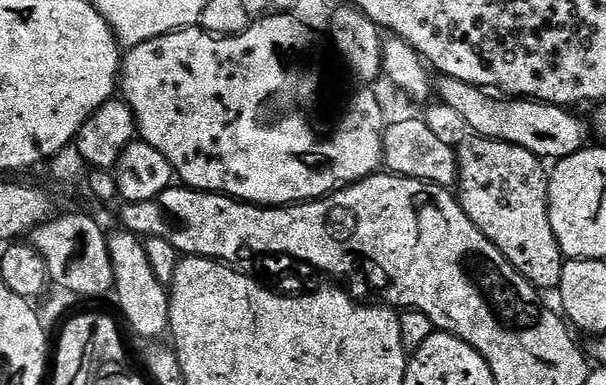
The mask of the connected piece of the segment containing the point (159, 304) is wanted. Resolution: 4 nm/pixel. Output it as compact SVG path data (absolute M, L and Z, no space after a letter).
M122 228L108 236L109 254L114 274L114 297L131 328L148 342L158 340L169 331L170 298L150 266L141 237Z

